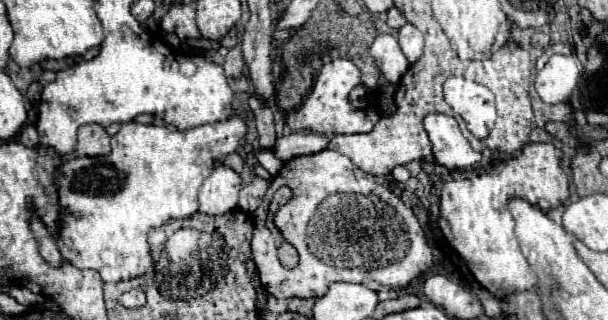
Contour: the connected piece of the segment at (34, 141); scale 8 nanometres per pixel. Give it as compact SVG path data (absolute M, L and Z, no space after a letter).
M27 125L27 127L23 127L21 129L21 135L19 135L19 141L27 147L35 147L35 145L39 145L39 135L37 135L37 129L33 127L33 125Z

